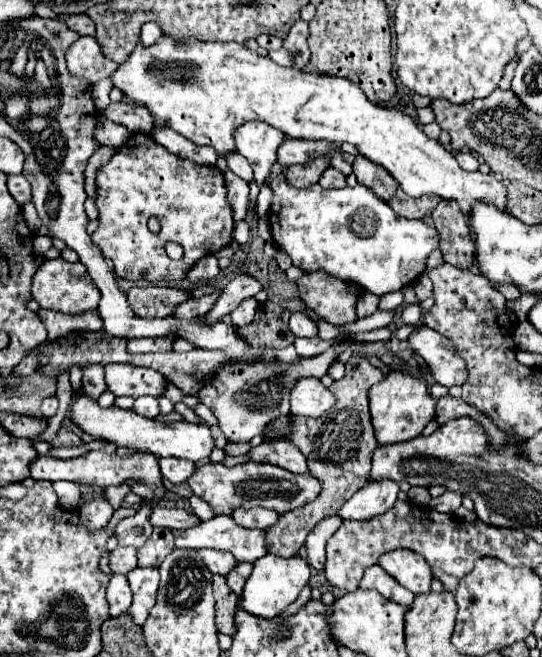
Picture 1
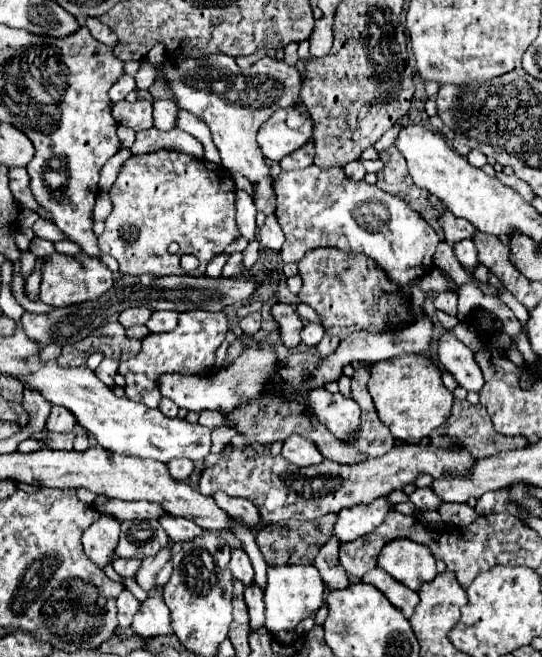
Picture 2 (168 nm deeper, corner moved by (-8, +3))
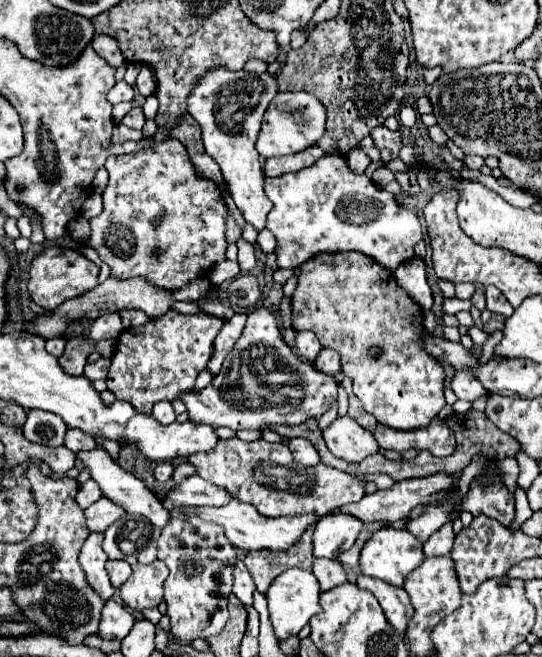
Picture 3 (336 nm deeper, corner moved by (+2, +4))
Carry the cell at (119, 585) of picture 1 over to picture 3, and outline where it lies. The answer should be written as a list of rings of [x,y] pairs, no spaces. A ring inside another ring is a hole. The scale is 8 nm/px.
[[[110,599],[104,605],[104,611],[100,615],[102,615],[102,619],[100,619],[100,627],[98,627],[96,635],[102,637],[102,639],[118,639],[118,641],[122,641],[130,633],[132,625],[136,621],[134,615],[114,599]]]

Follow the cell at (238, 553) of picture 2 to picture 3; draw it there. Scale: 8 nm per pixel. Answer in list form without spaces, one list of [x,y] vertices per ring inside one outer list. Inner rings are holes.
[[[238,561],[234,567],[234,589],[232,589],[232,593],[240,599],[240,603],[244,607],[250,607],[254,591],[256,591],[256,585],[254,585],[244,561]]]

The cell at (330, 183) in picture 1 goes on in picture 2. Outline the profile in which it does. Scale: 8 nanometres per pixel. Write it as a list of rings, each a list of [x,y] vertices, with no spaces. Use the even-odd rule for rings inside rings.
[[[354,160],[354,162],[348,162],[348,164],[344,166],[344,174],[356,182],[356,180],[362,180],[362,178],[364,178],[366,170],[364,170],[364,166],[362,166],[358,160]]]

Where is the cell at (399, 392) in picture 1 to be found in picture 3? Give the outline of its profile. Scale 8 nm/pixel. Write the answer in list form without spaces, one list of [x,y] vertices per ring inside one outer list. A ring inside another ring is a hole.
[[[320,253],[300,267],[298,287],[292,295],[292,325],[296,331],[312,331],[320,339],[322,347],[334,349],[342,357],[342,373],[352,379],[354,395],[362,401],[362,407],[372,413],[378,423],[410,431],[426,427],[438,411],[446,405],[444,401],[444,369],[424,349],[424,337],[430,331],[424,327],[420,305],[400,289],[396,277],[378,265],[374,259],[356,253]],[[378,347],[380,357],[372,357],[370,349]]]

